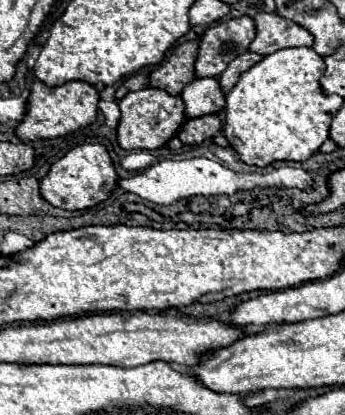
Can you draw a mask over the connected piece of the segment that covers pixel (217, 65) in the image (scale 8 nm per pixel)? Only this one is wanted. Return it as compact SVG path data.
M249 16L231 18L205 30L195 60L195 78L217 78L231 60L249 50L255 24Z

